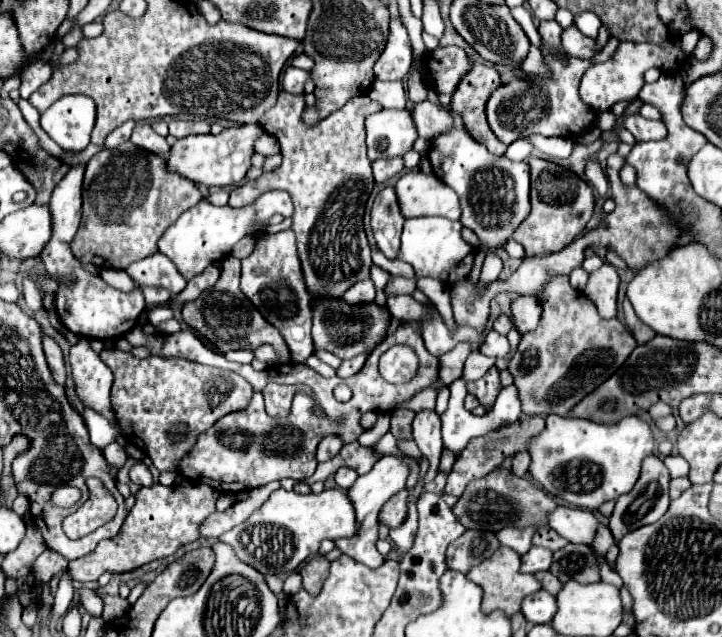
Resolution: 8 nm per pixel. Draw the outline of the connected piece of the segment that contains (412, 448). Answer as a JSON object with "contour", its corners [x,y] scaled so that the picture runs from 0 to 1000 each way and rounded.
{"contour":[[[554,689],[550,691],[550,697],[553,705],[555,705],[555,708],[558,708],[562,714],[578,724],[583,722],[584,711],[572,689],[568,691]]]}

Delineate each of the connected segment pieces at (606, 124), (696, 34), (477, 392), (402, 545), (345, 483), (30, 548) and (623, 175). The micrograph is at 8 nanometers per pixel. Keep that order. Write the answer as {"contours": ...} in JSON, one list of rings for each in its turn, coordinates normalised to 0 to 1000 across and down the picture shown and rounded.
{"contours":[[[[846,174],[827,177],[825,196],[834,206],[846,204],[850,199],[853,190],[855,185],[852,181],[849,181],[849,177],[846,177]]],[[[968,46],[952,49],[952,52],[943,58],[943,64],[946,64],[946,77],[949,77],[954,86],[960,83],[960,77],[963,77],[963,71],[965,71],[968,58],[971,58],[971,49],[968,49]]],[[[680,576],[666,595],[650,598],[647,614],[655,617],[663,626],[663,633],[672,639],[672,645],[680,645],[680,639],[686,633],[686,623],[694,614],[694,598],[691,598],[688,576]]],[[[569,783],[561,818],[553,827],[547,827],[547,830],[539,834],[539,840],[547,849],[547,859],[555,865],[555,871],[561,865],[566,865],[566,859],[572,856],[572,840],[575,837],[578,837],[578,796],[575,796],[575,786]]],[[[472,733],[472,736],[464,743],[464,758],[467,758],[470,768],[481,771],[481,768],[494,755],[494,749],[497,749],[497,746],[494,746],[489,736],[483,736],[483,733]]],[[[37,819],[40,841],[35,841],[21,865],[10,868],[4,884],[1,884],[1,896],[10,906],[32,906],[43,896],[46,881],[65,862],[62,849],[57,846],[57,834],[51,834],[51,827],[46,819]]],[[[866,256],[861,265],[859,267],[859,281],[867,294],[881,290],[880,265],[870,256]]]]}

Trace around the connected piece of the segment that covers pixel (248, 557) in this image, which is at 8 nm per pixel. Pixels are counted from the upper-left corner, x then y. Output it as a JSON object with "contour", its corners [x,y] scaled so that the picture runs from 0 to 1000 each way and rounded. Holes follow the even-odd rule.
{"contour":[[[384,768],[384,771],[378,771],[378,774],[373,777],[373,783],[370,783],[339,821],[334,821],[334,824],[323,827],[320,834],[309,837],[309,840],[303,843],[303,849],[320,856],[323,865],[325,865],[325,871],[328,871],[337,884],[353,890],[359,900],[364,900],[364,903],[386,903],[386,906],[395,906],[395,903],[400,903],[403,896],[409,896],[425,874],[439,871],[442,852],[445,852],[447,846],[486,843],[486,840],[492,837],[492,824],[494,824],[494,821],[492,821],[489,793],[486,793],[483,780],[481,780],[475,771],[470,771],[470,768],[450,768],[450,771],[442,774],[442,777],[436,777],[436,774],[411,777],[409,771]],[[350,834],[353,834],[353,859],[339,856],[339,849],[334,849],[337,837],[345,837],[345,843],[348,843]]]}

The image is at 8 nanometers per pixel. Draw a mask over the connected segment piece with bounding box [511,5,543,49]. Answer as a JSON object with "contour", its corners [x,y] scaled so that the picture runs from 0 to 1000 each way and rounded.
{"contour":[[[719,8],[719,11],[708,11],[708,24],[711,24],[711,30],[724,42],[724,49],[727,49],[727,55],[733,58],[735,71],[741,71],[744,77],[752,77],[749,55],[747,55],[747,49],[744,49],[738,30],[735,30],[735,20],[733,20],[724,8]]]}

